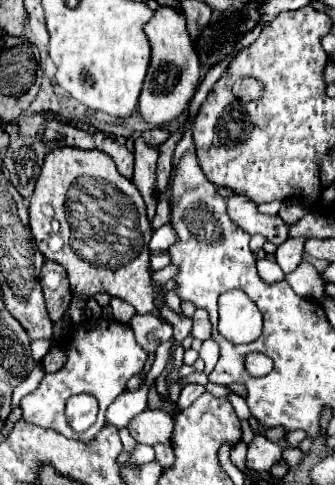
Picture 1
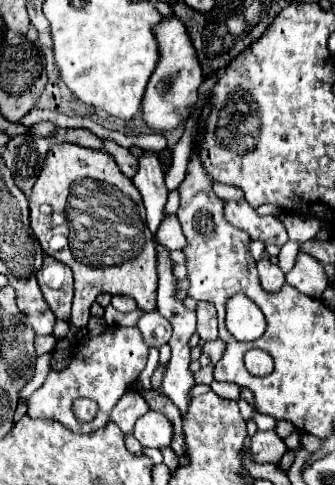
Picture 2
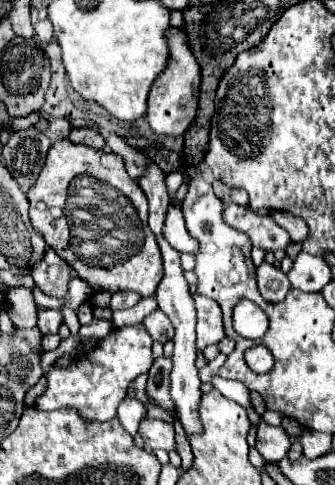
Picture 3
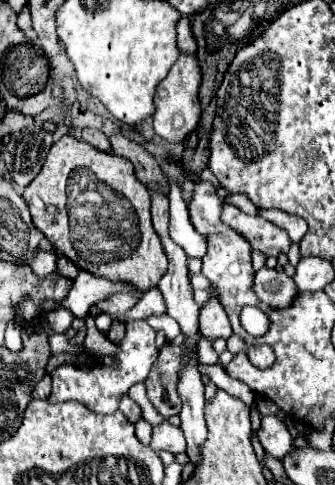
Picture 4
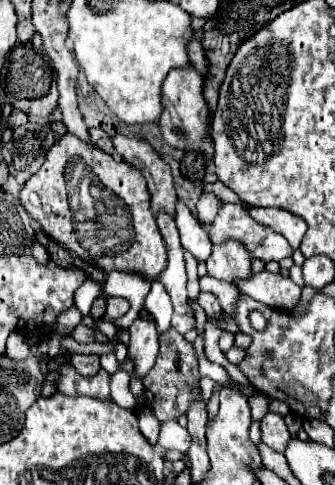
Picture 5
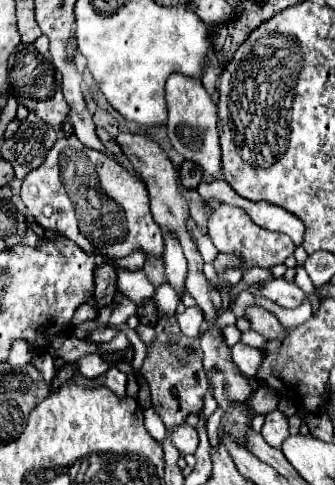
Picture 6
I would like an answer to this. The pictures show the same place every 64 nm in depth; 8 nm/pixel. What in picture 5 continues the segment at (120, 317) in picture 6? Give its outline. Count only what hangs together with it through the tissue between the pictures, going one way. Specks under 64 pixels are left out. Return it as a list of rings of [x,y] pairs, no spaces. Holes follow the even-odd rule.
[[[108,298],[106,300],[106,316],[108,318],[120,318],[130,310],[130,302],[126,298]]]

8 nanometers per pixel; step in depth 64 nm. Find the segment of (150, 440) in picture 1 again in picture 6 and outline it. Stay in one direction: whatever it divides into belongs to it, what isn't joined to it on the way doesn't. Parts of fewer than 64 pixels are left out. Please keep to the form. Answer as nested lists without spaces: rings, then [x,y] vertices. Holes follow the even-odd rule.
[[[180,424],[180,428],[174,428],[170,434],[170,440],[172,440],[172,444],[176,444],[176,448],[182,454],[194,454],[194,450],[198,446],[196,430],[192,426],[186,426],[186,424]]]

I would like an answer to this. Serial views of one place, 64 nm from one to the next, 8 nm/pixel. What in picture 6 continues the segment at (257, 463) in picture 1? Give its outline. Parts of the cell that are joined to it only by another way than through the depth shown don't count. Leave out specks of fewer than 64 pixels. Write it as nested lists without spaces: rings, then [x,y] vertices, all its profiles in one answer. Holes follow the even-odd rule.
[[[278,410],[266,414],[264,426],[262,426],[262,436],[264,436],[264,440],[270,446],[280,448],[280,444],[290,436],[288,434],[288,420],[286,420],[286,416],[282,412],[278,412]]]

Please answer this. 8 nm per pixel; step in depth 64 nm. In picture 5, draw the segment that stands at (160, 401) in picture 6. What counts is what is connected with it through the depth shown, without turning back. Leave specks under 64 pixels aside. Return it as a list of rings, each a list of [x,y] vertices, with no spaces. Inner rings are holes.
[[[166,330],[160,336],[160,354],[156,358],[156,364],[152,368],[152,372],[148,372],[148,376],[144,376],[144,388],[146,388],[146,400],[154,412],[154,416],[160,422],[168,422],[168,420],[176,420],[178,416],[186,414],[190,400],[194,396],[192,386],[196,386],[200,380],[198,374],[198,362],[196,362],[196,354],[192,350],[190,342],[184,342],[182,336],[176,330]]]

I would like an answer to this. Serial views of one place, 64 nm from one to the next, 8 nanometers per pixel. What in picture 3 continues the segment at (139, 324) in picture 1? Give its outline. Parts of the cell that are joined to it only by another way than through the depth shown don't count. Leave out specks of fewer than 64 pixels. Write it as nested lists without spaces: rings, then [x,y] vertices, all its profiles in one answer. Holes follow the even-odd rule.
[[[160,310],[148,314],[148,316],[142,320],[142,324],[148,328],[148,334],[152,336],[154,342],[162,342],[162,344],[164,344],[164,342],[168,342],[168,340],[172,338],[172,334],[174,334],[174,328],[172,328],[170,320],[168,320]]]

